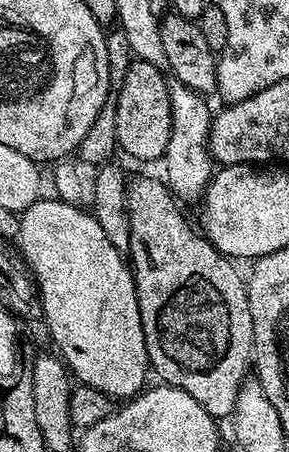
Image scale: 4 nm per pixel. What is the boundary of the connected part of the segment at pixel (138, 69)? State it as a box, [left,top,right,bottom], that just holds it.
[115,59,171,162]

